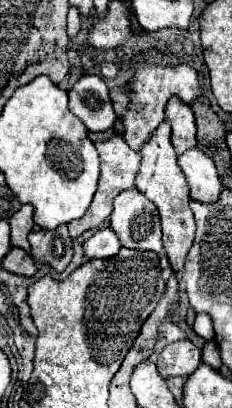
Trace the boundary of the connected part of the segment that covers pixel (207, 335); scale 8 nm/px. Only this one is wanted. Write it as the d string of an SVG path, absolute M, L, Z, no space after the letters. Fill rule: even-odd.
M197 314L195 324L193 324L193 330L195 330L201 338L205 338L207 342L215 338L215 332L213 332L213 326L211 326L211 320L209 320L209 316L205 316L205 314Z

